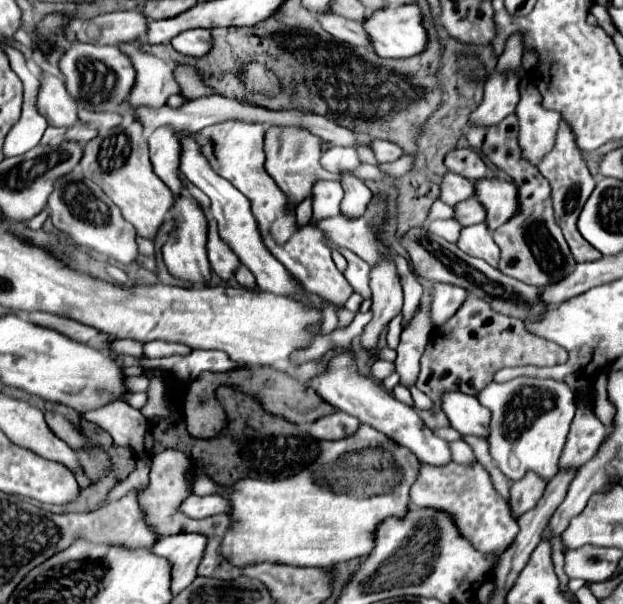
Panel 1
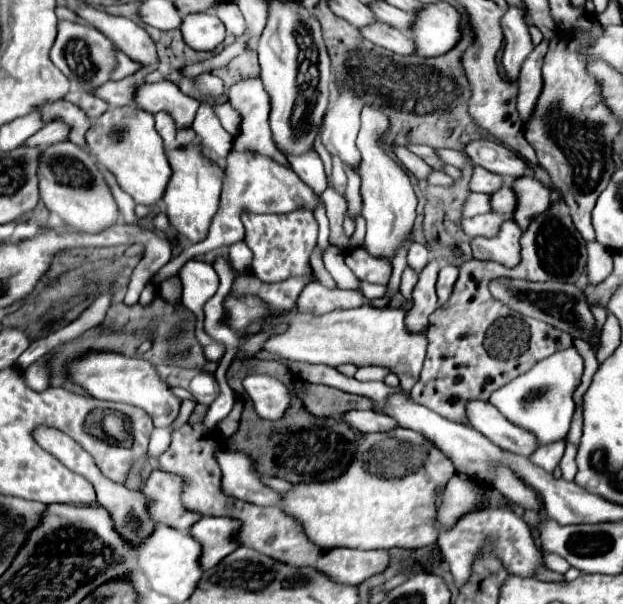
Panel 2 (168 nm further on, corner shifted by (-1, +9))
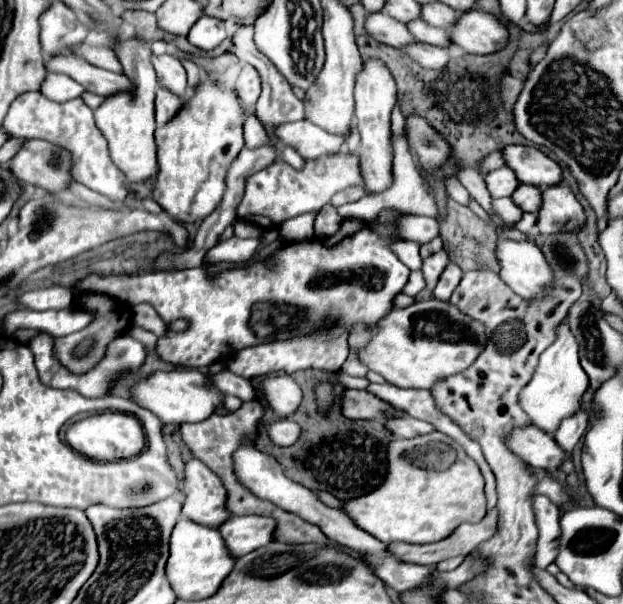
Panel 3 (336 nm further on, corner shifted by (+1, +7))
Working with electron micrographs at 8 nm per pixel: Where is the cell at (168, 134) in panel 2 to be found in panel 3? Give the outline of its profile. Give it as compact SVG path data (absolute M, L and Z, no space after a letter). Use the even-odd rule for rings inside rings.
M162 88L156 92L156 124L158 126L170 122L178 114L180 108L182 108L182 102L178 96Z

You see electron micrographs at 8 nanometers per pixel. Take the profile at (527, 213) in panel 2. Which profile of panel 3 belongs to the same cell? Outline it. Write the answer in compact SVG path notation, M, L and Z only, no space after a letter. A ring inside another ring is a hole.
M556 184L554 188L544 188L544 192L542 192L542 208L538 210L538 220L536 220L536 228L538 228L540 234L574 230L582 222L584 222L584 210L582 210L580 202L576 200L576 196L570 192L568 186Z

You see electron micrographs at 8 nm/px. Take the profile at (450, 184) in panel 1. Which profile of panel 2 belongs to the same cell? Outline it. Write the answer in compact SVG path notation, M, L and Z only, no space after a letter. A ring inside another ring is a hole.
M476 166L472 180L470 180L470 190L472 192L486 192L486 194L494 194L496 190L500 190L504 184L504 178L500 174L494 174L486 168Z

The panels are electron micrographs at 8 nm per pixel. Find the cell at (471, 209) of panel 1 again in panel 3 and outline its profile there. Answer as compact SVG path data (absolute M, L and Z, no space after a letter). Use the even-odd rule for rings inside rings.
M520 184L514 194L512 200L516 206L522 208L522 212L538 212L540 208L540 190L536 186L530 184Z

